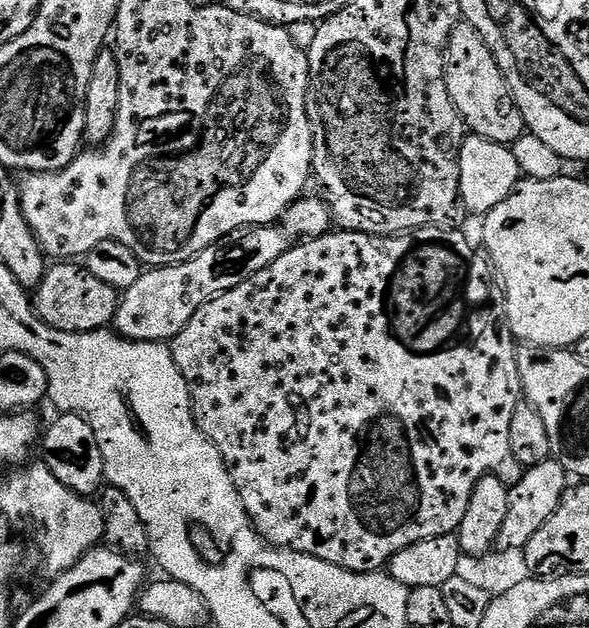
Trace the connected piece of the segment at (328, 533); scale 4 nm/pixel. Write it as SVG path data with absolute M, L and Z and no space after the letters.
M426 225L423 229L412 229L409 233L393 233L391 237L377 237L367 233L351 233L349 231L324 233L320 237L311 237L301 243L291 244L290 250L284 255L280 255L280 259L276 259L276 263L268 263L268 267L264 267L264 271L256 271L256 275L252 275L252 279L244 279L244 283L240 283L240 287L232 287L232 291L205 301L200 307L200 311L196 311L196 315L192 315L192 319L188 319L184 331L180 331L180 335L174 337L172 356L180 375L184 375L184 383L190 392L190 405L194 409L196 423L202 434L216 447L216 451L220 451L226 464L226 470L232 475L232 483L244 503L244 511L248 511L251 525L266 540L266 544L274 545L278 549L290 549L293 553L312 555L316 559L339 565L341 569L347 569L353 573L376 573L383 567L389 566L392 555L396 555L396 551L404 551L404 547L408 547L412 543L420 543L424 539L436 539L449 533L457 534L464 514L468 511L468 499L472 499L472 491L476 487L476 483L480 483L480 479L493 475L499 477L508 487L515 485L520 480L524 467L512 455L512 443L508 443L508 431L512 428L512 415L524 397L518 370L519 346L506 321L506 291L500 284L500 278L494 266L490 264L489 256L477 244L475 245L458 230L458 227L440 225Z

